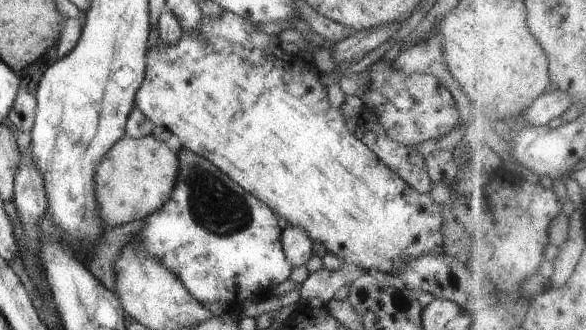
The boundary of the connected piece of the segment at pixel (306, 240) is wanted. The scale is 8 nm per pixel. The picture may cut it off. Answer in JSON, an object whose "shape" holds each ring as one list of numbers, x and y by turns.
{"shape":[[288,223,281,235,282,248,292,268,306,264,313,257,313,242,308,233]]}

